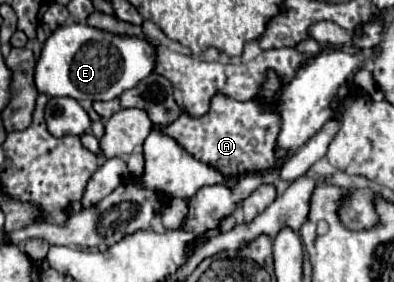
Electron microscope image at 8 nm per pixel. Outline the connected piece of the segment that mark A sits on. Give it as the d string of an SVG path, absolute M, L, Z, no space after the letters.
M217 93L217 95L213 95L211 97L211 103L209 103L209 111L205 113L205 115L201 115L201 117L191 117L187 111L181 111L181 115L173 121L173 123L167 123L167 125L155 125L157 129L161 129L165 135L169 135L169 137L173 137L191 157L195 157L197 161L203 161L203 163L207 163L207 165L211 165L213 169L217 169L223 177L241 177L241 175L245 175L245 173L259 173L259 171L271 171L271 169L275 169L275 167L279 167L283 161L287 161L289 157L285 157L285 159L279 159L277 155L275 155L275 151L277 151L277 135L279 135L279 131L281 131L281 115L279 115L279 109L277 107L273 107L273 105L261 105L259 101L255 101L255 99L251 99L251 101L237 101L237 99L231 99L229 95L223 95L223 93Z

